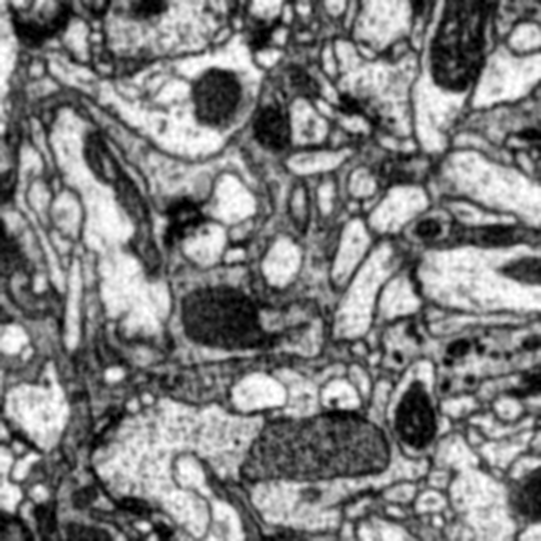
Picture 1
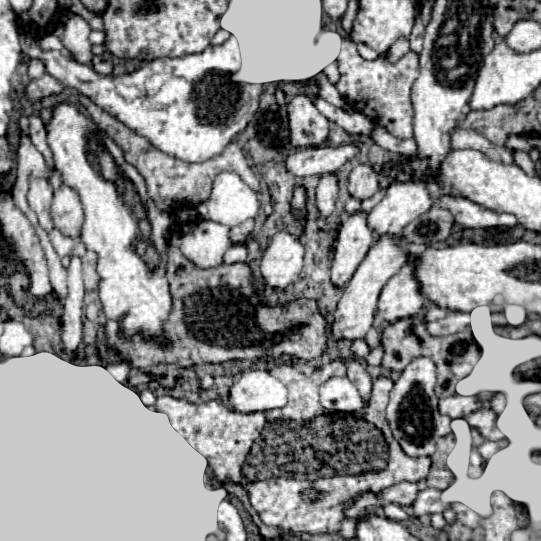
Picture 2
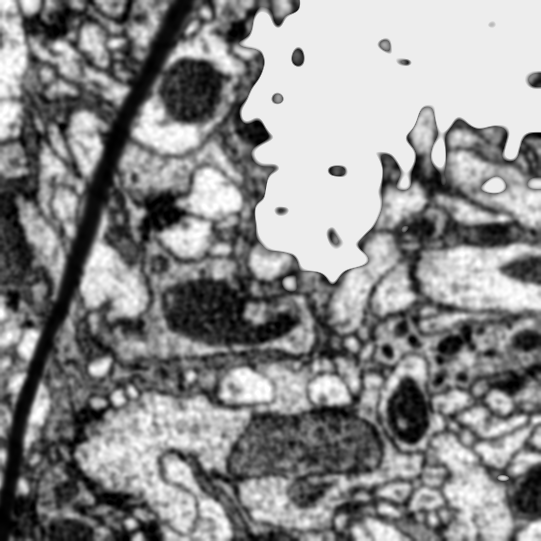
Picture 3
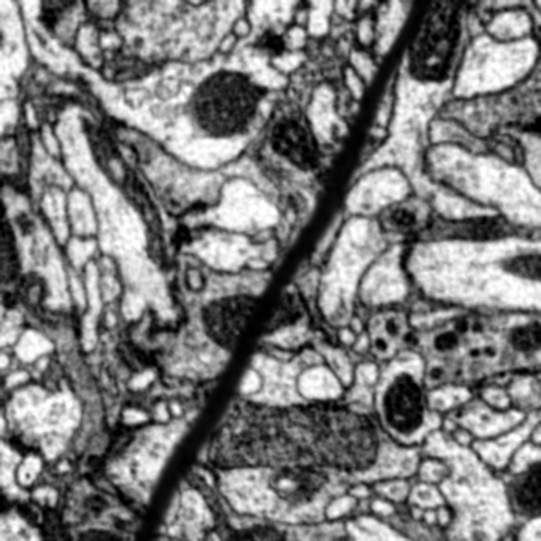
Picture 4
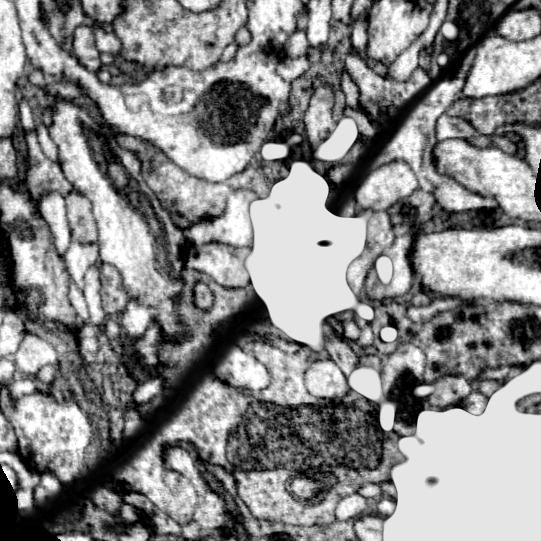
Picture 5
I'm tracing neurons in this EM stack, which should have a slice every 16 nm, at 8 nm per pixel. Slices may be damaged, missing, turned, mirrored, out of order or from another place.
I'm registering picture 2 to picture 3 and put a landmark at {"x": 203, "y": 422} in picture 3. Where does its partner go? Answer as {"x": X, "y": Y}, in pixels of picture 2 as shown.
{"x": 218, "y": 427}

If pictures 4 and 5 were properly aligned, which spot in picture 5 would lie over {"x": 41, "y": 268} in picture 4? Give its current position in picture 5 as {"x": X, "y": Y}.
{"x": 39, "y": 274}

